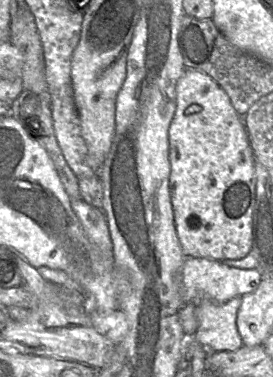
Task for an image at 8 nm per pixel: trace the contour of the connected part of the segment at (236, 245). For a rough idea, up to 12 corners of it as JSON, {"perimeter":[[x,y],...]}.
{"perimeter":[[206,73],[176,83],[169,192],[187,257],[252,247],[255,157]]}

